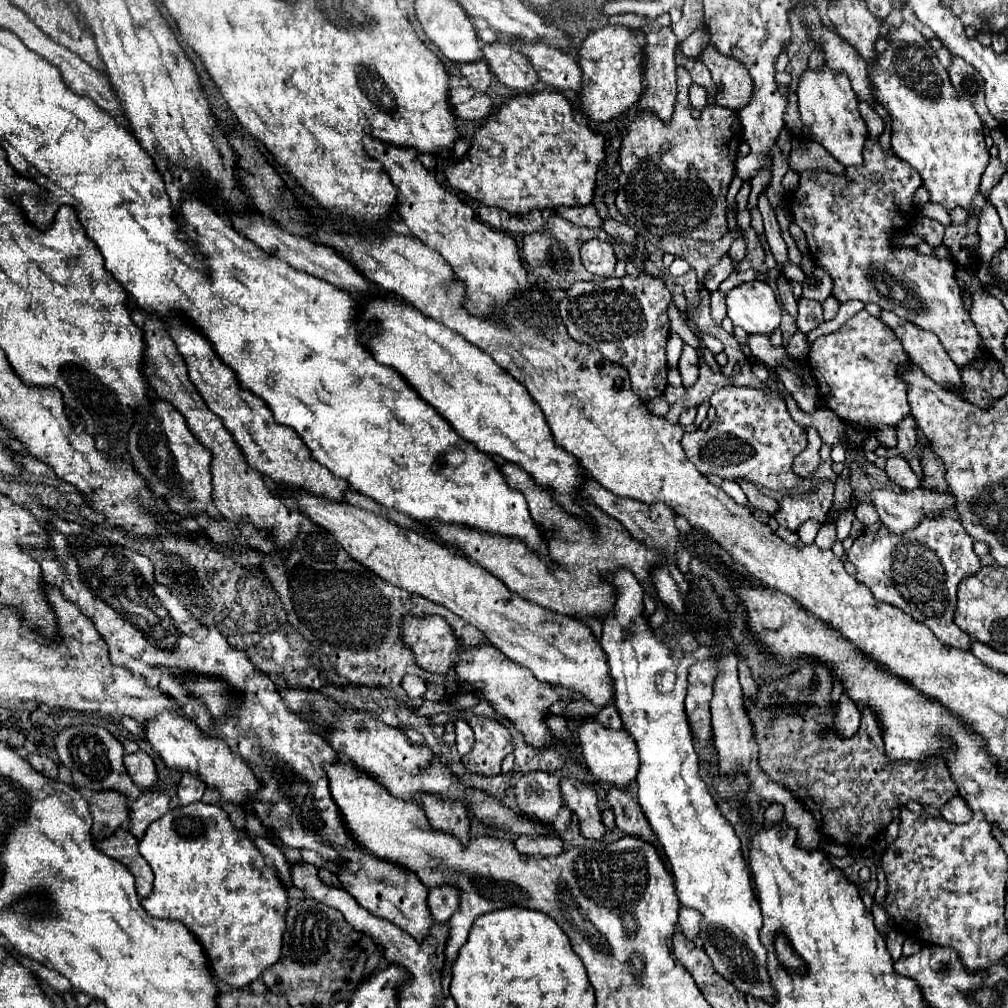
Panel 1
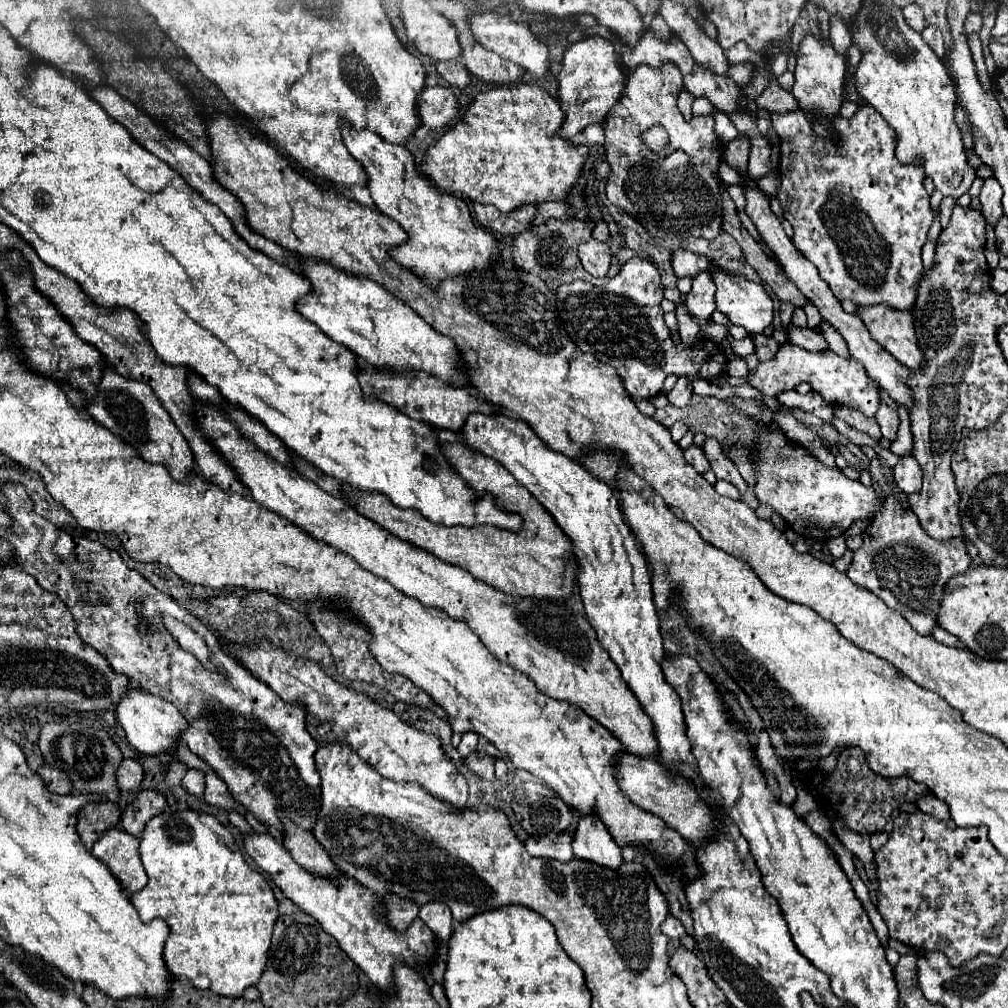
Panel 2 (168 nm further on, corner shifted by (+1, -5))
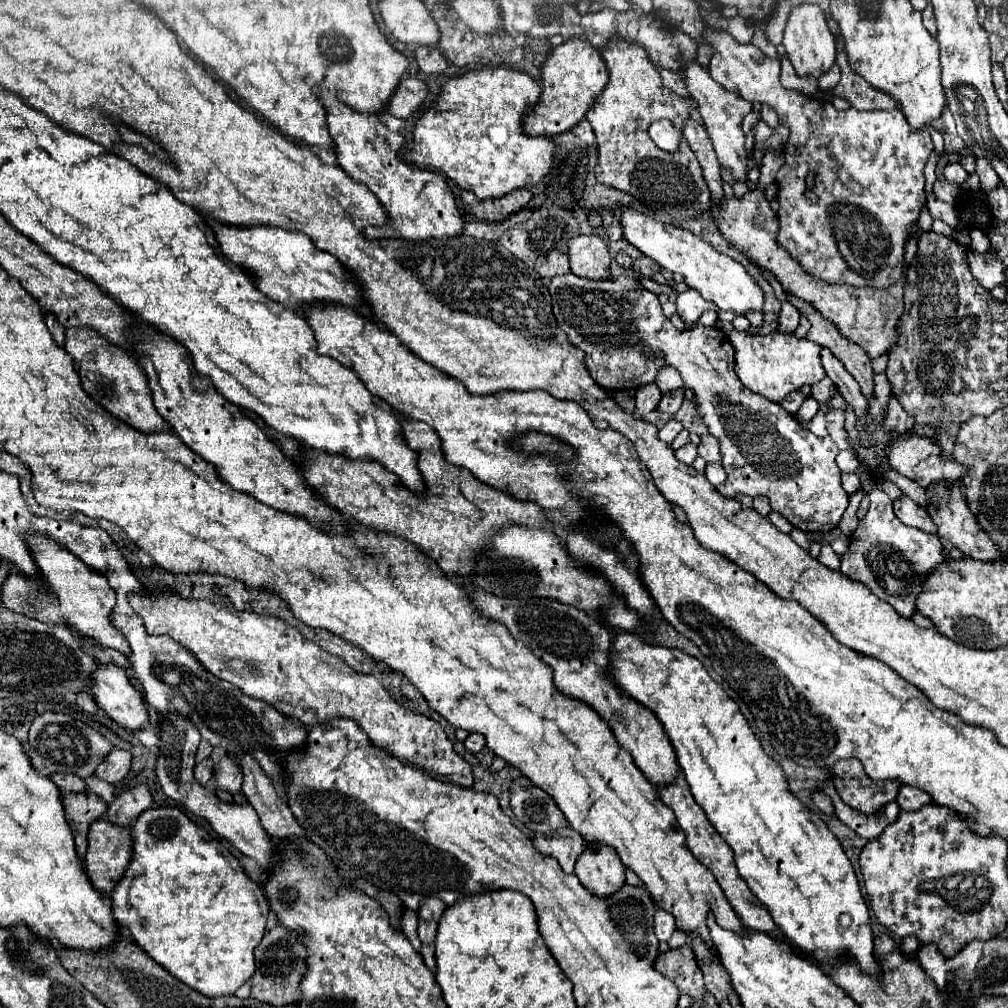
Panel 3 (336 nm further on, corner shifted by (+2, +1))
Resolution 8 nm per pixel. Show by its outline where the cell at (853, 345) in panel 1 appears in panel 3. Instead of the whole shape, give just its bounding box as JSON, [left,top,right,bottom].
[729,331,825,403]

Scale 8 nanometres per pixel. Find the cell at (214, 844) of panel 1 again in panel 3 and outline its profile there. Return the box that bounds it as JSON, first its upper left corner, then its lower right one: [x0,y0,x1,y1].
[111,807,269,997]

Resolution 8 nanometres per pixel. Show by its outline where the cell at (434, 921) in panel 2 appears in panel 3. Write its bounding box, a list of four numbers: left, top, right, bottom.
[419,899,447,921]

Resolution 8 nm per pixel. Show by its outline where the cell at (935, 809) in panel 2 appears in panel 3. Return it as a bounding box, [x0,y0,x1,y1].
[895,785,931,811]

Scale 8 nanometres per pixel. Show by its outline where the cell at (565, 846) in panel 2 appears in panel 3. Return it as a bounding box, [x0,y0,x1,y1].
[533,827,587,873]

